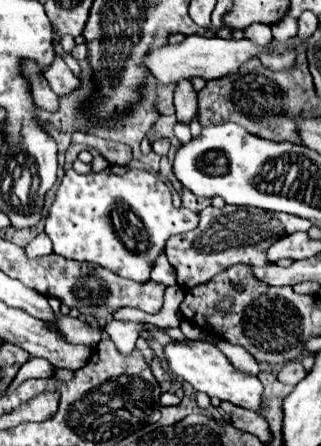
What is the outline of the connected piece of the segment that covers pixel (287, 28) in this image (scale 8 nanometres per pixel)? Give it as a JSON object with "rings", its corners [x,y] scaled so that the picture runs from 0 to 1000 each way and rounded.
{"rings":[[[882,36],[863,54],[844,58],[844,67],[850,67],[857,90],[888,94],[888,90],[900,90],[900,85],[913,85],[925,76],[925,45],[913,45],[907,36]]]}

